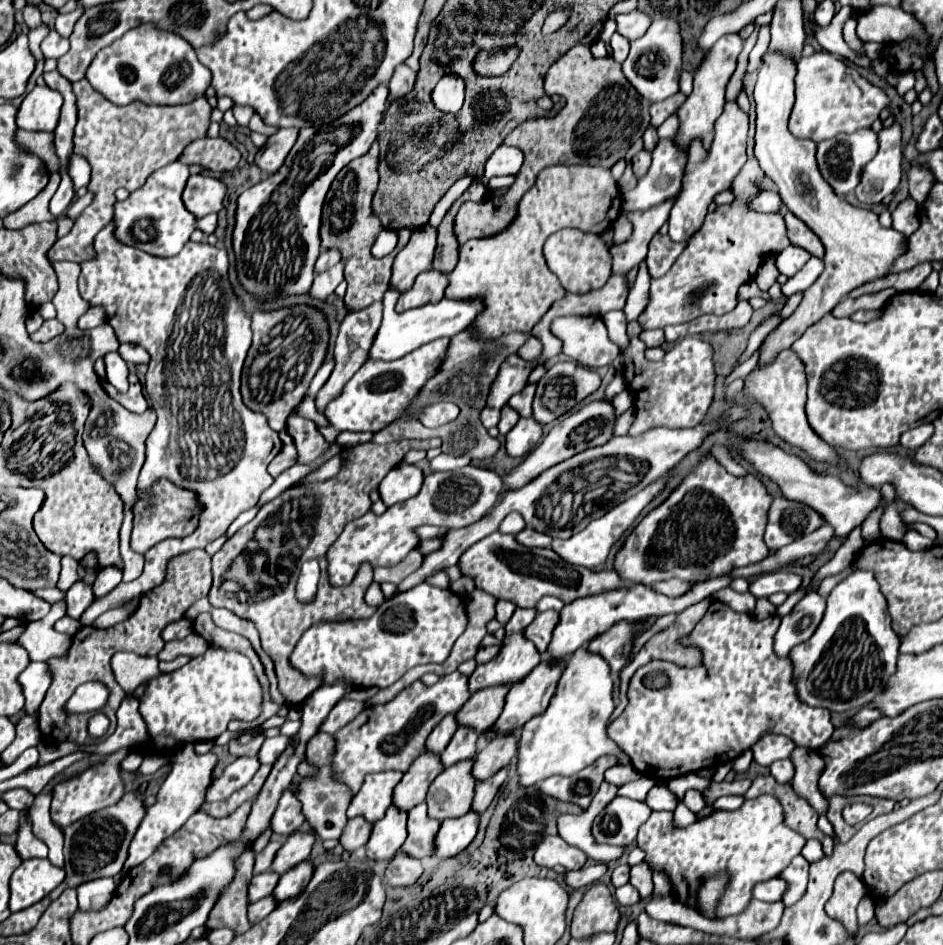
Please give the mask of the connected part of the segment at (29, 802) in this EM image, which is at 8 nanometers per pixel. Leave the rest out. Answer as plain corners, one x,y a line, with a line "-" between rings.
15,788
6,791
2,799
11,809
28,811
33,805
35,796
24,788

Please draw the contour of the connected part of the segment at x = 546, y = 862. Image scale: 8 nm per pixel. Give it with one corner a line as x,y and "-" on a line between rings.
556,835
556,837
546,837
538,843
534,861
550,869
556,865
562,865
566,871
578,871
580,867
584,867
586,855

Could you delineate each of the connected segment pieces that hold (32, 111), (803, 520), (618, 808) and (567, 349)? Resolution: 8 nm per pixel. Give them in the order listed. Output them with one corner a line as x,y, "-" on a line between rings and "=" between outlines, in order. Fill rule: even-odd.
34,87
22,101
18,109
16,123
26,131
46,131
52,133
58,125
58,115
62,107
62,95
50,87
=
778,497
772,501
772,507
768,511
764,541
770,551
778,551
780,547
796,541
798,537
812,533
822,523
822,517
808,505
=
616,797
596,817
596,823
592,825
592,835
598,843
626,847
636,839
640,825
646,823
650,813
652,809
644,801
=
560,317
554,319
552,333
564,341
562,351
584,367
610,365
618,355
618,347
608,339
600,317

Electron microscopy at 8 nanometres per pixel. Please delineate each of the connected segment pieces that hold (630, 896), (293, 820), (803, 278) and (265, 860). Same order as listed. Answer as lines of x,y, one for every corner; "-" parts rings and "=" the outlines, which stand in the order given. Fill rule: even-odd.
626,883
626,885
620,887
620,889
616,889
616,895
614,895
614,897
618,899
620,905
634,905
634,903
640,901
640,893
638,893
638,889
632,887
630,883
=
290,789
284,791
270,825
272,825
272,831
278,835
290,835
304,825
302,805
=
810,257
810,261
794,277
790,277
782,285
782,293
786,297
790,297
790,295
794,295
798,291
806,291
818,279
818,275
822,273
822,269
824,269
824,261
816,259
816,257
=
272,839
272,841
266,845
266,849
256,855
254,875
260,875
260,873
264,873
264,871
270,869
270,865
272,865
272,861
274,861
274,855
276,855
276,851
278,851
280,847
282,847
282,841
280,841
280,839

